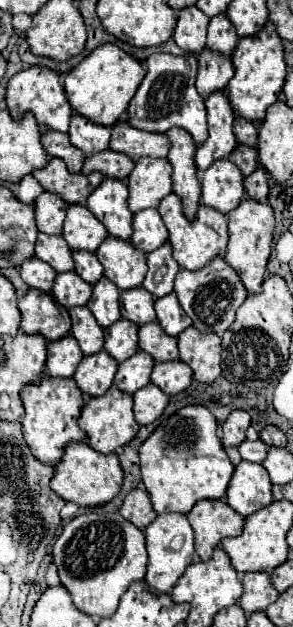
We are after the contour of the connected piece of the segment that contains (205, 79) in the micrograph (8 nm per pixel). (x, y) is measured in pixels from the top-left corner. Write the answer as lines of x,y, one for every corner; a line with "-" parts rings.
204,47
200,51
196,89
204,99
212,91
226,89
232,75
234,75
234,67
232,67
232,61
226,55
222,55
218,51
212,51
208,47

